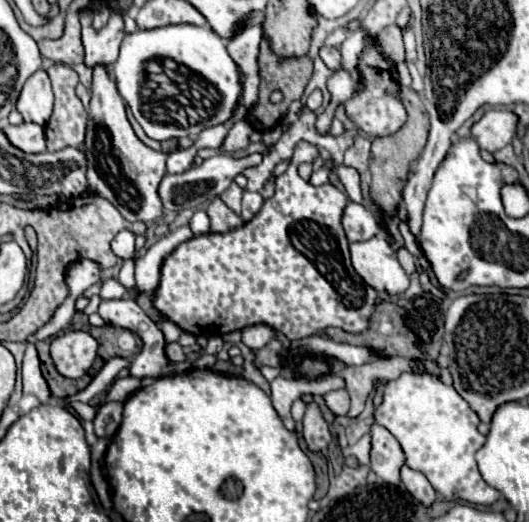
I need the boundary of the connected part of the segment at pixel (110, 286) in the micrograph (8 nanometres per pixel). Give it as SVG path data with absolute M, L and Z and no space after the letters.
M107 279L107 281L103 281L99 295L101 295L101 299L121 299L127 295L127 289L117 279Z

